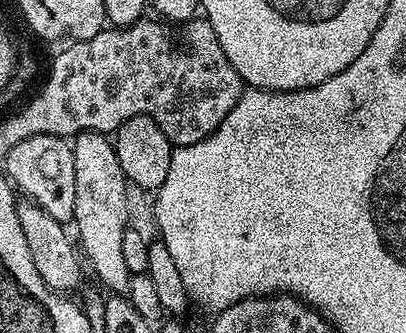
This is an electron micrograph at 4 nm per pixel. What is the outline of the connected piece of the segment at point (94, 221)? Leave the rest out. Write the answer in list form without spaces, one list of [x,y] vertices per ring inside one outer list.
[[[92,131],[79,133],[72,138],[71,144],[75,155],[75,211],[73,212],[73,221],[75,226],[77,225],[75,237],[79,242],[80,252],[87,262],[88,268],[89,265],[93,268],[94,275],[102,281],[100,284],[106,290],[109,288],[110,294],[128,294],[131,275],[127,271],[127,263],[123,256],[123,235],[126,229],[130,228],[131,221],[129,221],[129,197],[125,194],[127,182],[123,175],[123,167],[119,167],[117,153],[113,150],[113,142],[106,134]]]

